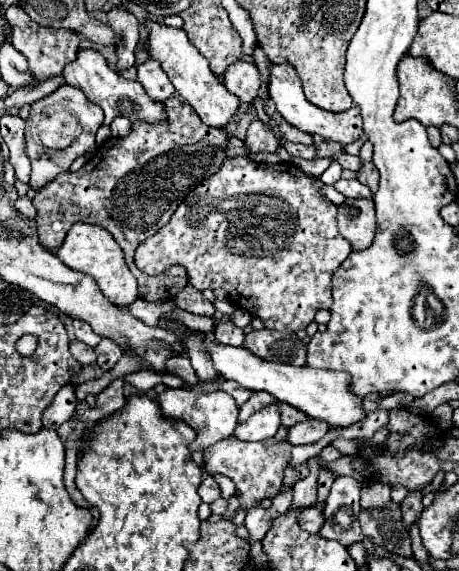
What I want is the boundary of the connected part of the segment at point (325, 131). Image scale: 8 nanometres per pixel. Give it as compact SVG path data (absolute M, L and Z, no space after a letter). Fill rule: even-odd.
M274 64L272 66L272 80L270 80L270 98L272 102L276 104L276 110L282 114L282 118L292 124L294 128L298 130L304 130L308 134L318 134L326 140L334 140L334 142L340 142L342 146L350 144L350 142L356 142L362 134L362 118L360 118L360 108L350 108L350 110L344 110L344 112L324 112L322 108L314 106L312 102L306 100L304 92L302 92L302 82L296 74L296 70L288 64Z

